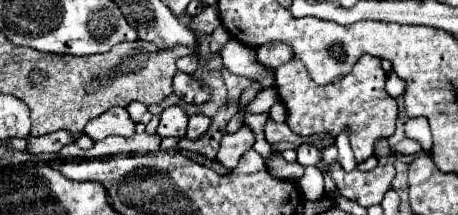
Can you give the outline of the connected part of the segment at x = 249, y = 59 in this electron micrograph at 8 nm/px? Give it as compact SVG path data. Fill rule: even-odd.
M229 40L223 46L221 56L223 56L223 64L229 72L233 72L237 76L251 78L253 82L259 82L261 88L275 88L273 86L273 72L267 70L261 62L257 62L255 50L247 48L245 44Z

